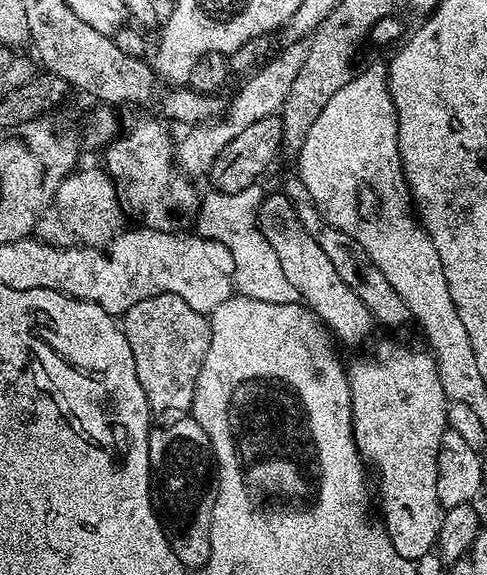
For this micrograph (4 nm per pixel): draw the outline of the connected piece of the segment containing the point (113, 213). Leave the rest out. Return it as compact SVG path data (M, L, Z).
M103 168L82 169L73 171L61 183L56 192L56 198L52 200L52 204L40 220L39 236L49 245L107 247L125 228L126 214L116 191L116 182Z

